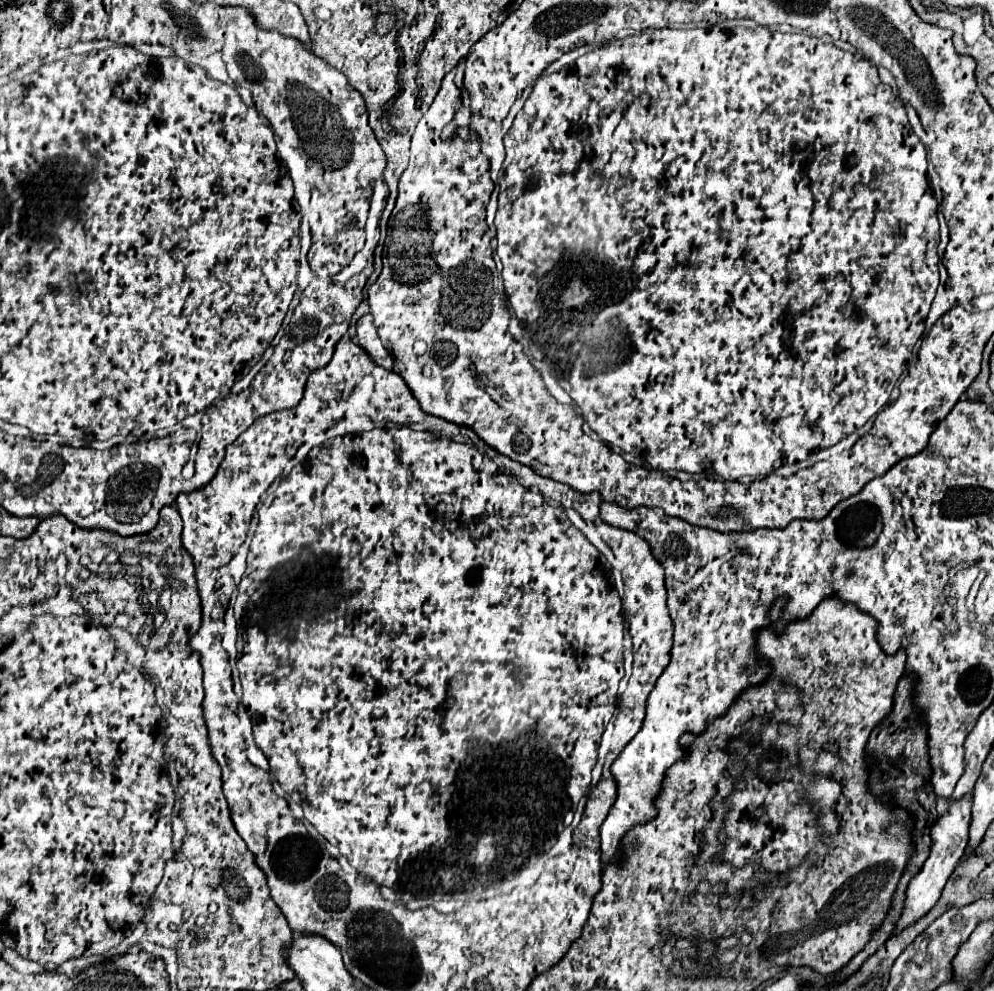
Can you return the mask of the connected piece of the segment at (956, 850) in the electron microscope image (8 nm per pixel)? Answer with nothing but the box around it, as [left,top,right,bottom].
[896,793,972,931]

